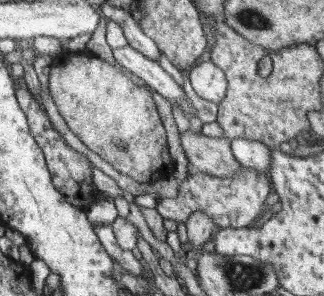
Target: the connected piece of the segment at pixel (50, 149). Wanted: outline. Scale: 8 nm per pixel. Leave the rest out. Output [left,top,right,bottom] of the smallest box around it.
[17,88,99,212]

